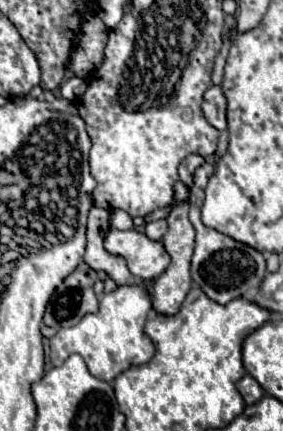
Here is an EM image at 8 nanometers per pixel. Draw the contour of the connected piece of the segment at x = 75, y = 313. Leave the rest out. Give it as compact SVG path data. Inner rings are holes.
M81 262L77 270L65 278L63 292L51 296L43 322L53 328L65 328L75 326L85 314L97 312L99 302L93 292L95 280L97 272Z

